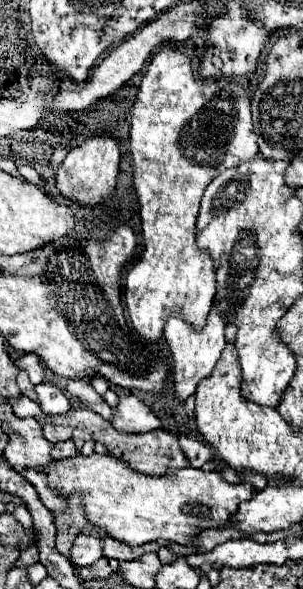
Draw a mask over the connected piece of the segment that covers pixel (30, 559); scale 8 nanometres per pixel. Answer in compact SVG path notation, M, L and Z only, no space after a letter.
M24 549L22 553L20 553L20 557L18 557L18 561L16 561L16 567L28 567L28 565L32 565L32 563L36 563L38 561L38 549Z

